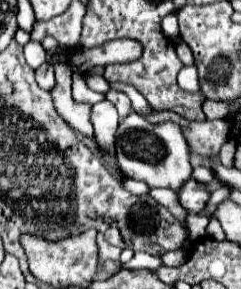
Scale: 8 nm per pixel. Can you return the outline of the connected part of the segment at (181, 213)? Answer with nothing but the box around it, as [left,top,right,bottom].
[149,188,187,228]

